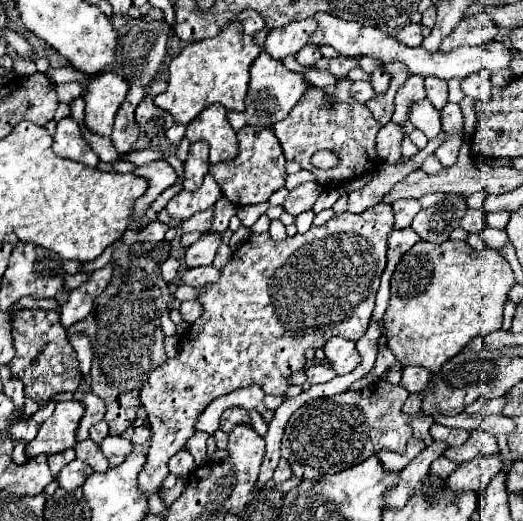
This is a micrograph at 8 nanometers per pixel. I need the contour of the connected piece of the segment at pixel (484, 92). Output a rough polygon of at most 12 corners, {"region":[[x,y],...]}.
{"region":[[490,71],[462,79],[462,91],[478,103],[490,101]]}

